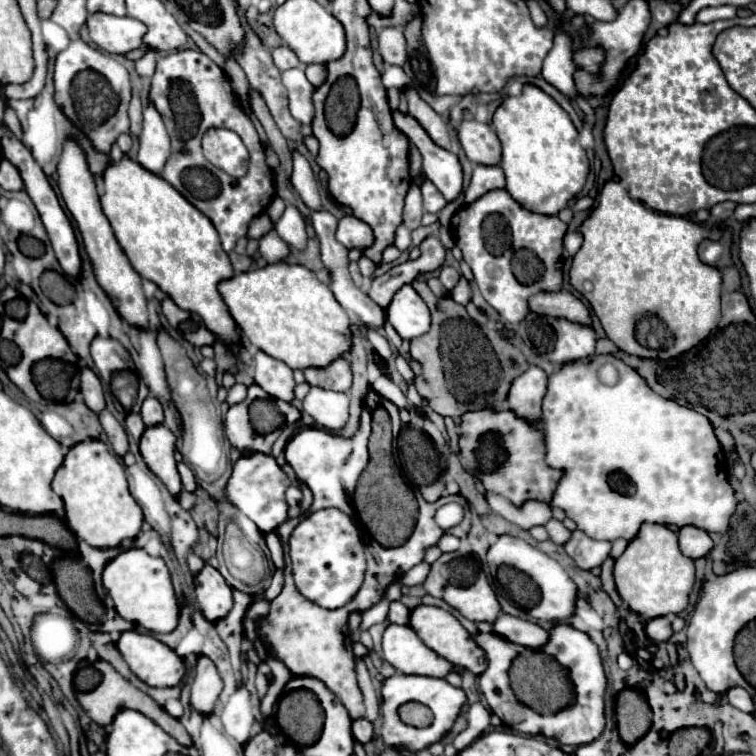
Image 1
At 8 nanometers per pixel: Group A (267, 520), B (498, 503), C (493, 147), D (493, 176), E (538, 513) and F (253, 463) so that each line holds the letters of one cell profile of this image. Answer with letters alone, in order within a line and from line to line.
A F
B E
C
D

